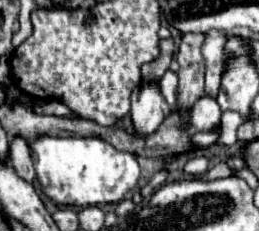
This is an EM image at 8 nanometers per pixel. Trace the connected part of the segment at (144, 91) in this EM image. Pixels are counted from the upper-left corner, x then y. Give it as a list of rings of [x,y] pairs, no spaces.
[[[144,82],[134,90],[130,118],[134,132],[140,138],[146,138],[158,130],[158,126],[164,120],[164,110],[162,110],[162,92],[156,82],[152,84]]]

